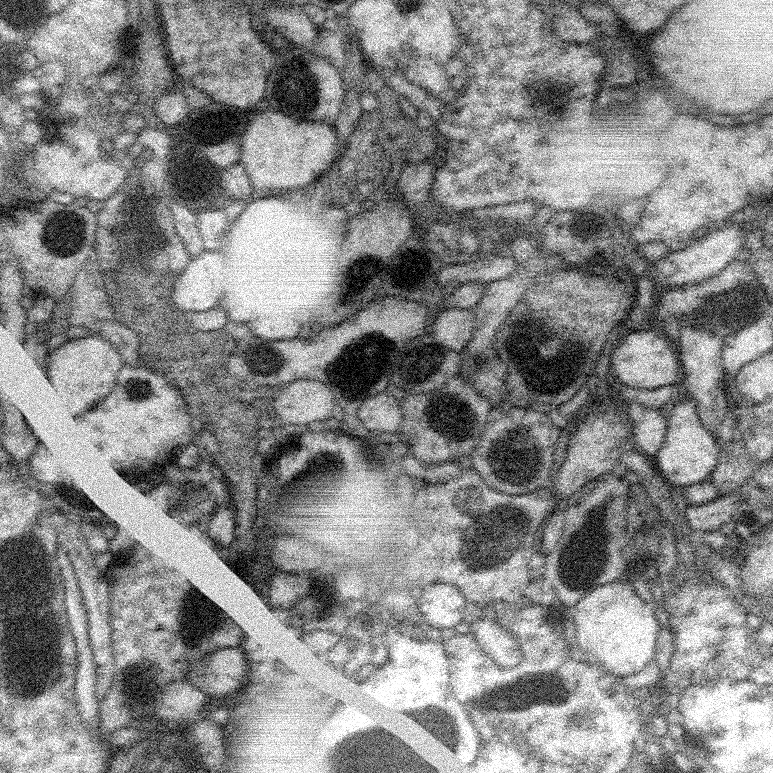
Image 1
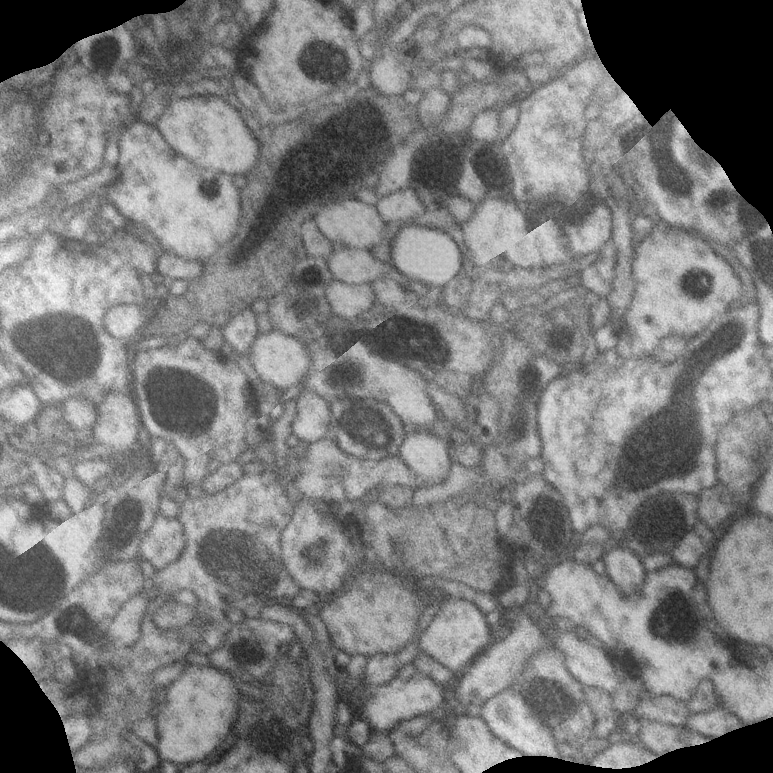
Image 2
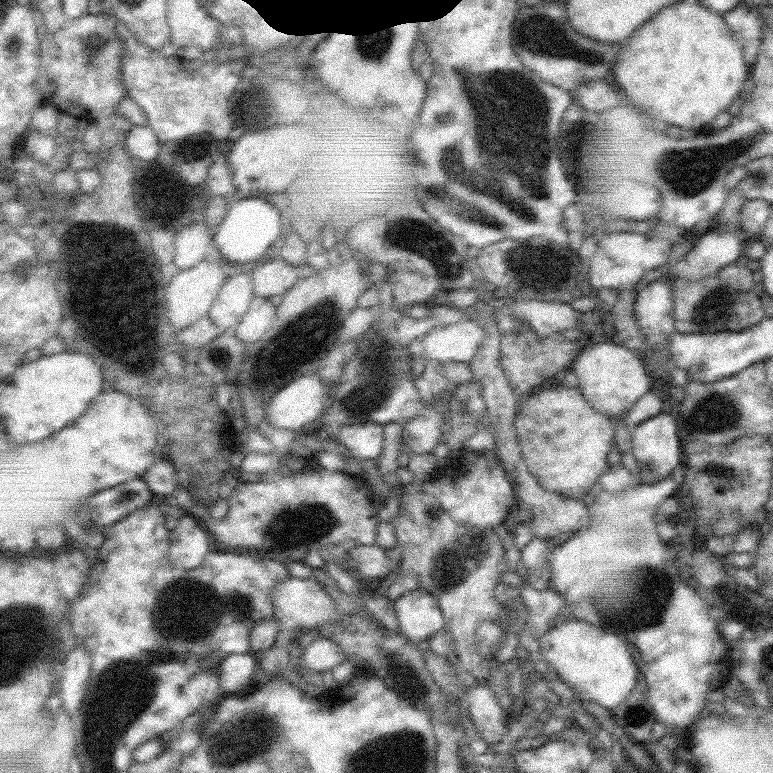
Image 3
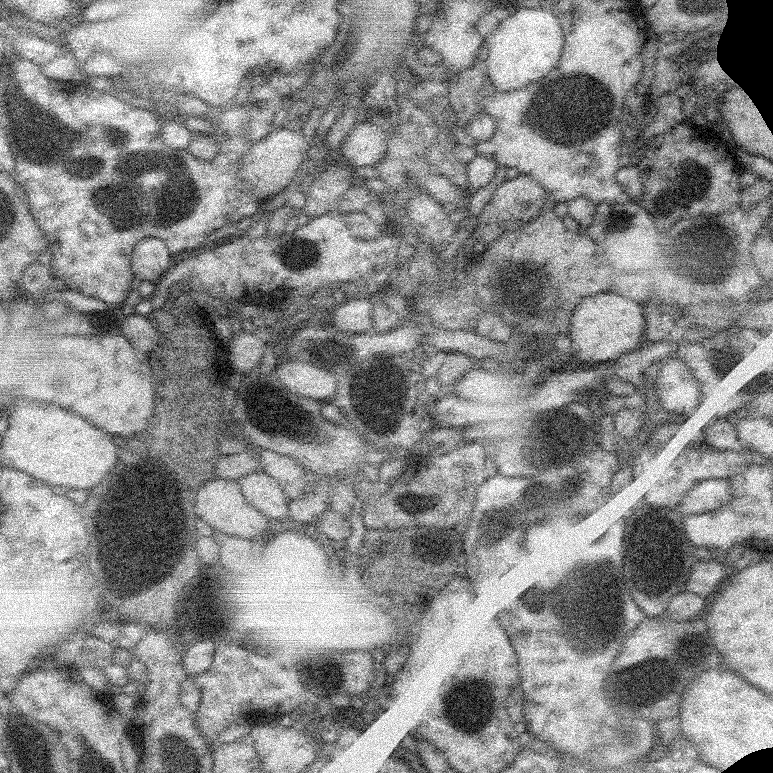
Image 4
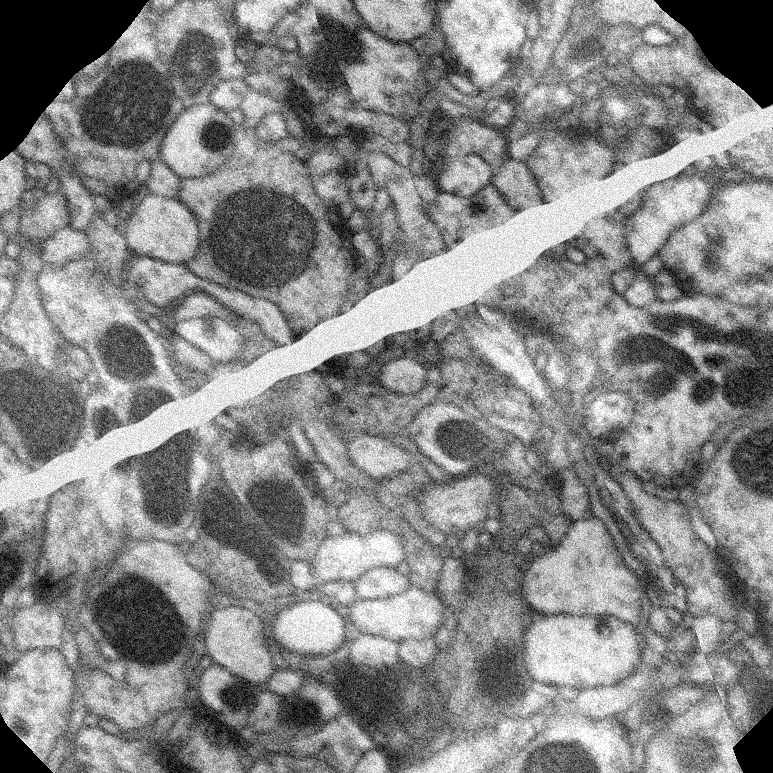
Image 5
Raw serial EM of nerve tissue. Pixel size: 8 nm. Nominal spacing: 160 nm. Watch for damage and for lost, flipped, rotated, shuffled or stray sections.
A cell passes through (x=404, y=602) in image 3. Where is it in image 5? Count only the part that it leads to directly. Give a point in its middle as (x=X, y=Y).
(x=466, y=174)

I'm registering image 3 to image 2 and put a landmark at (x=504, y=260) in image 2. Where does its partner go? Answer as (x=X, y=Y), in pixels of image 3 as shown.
(x=280, y=201)

